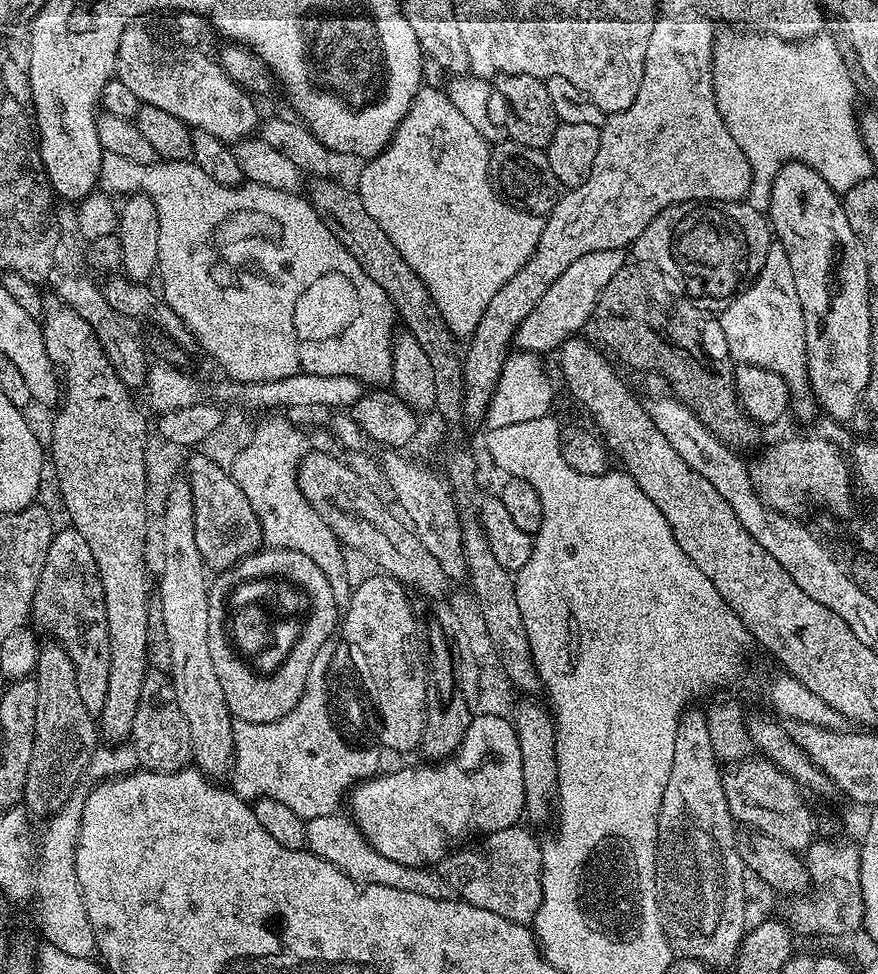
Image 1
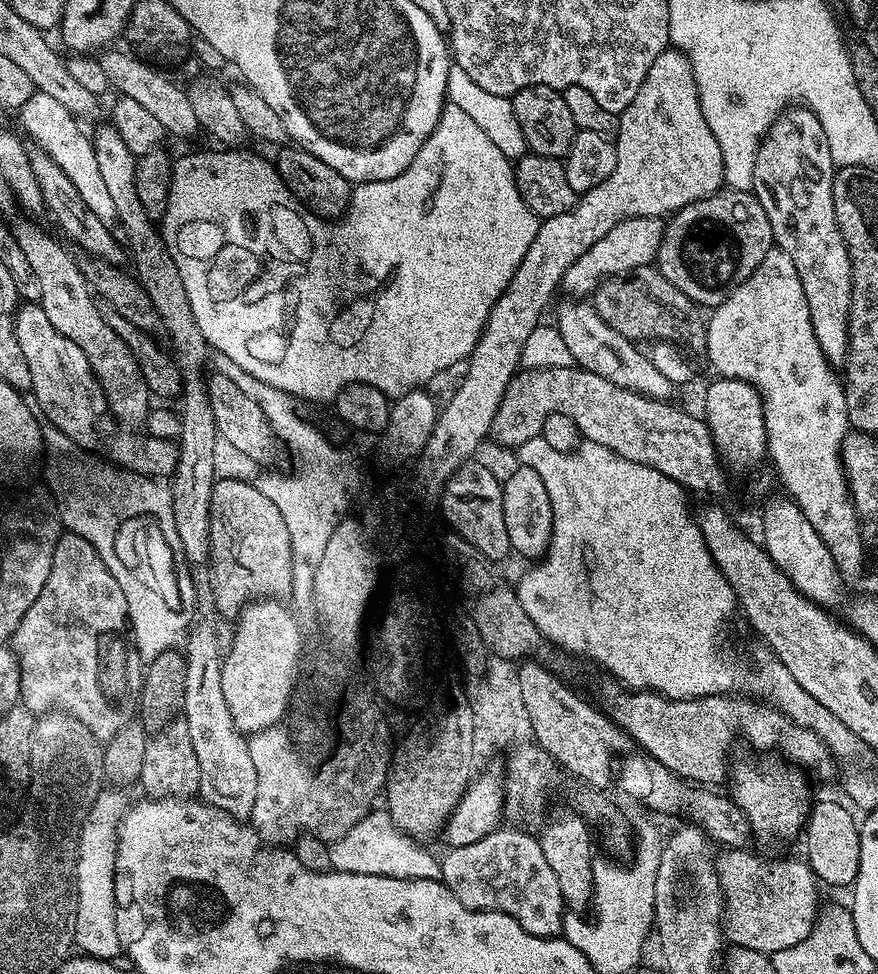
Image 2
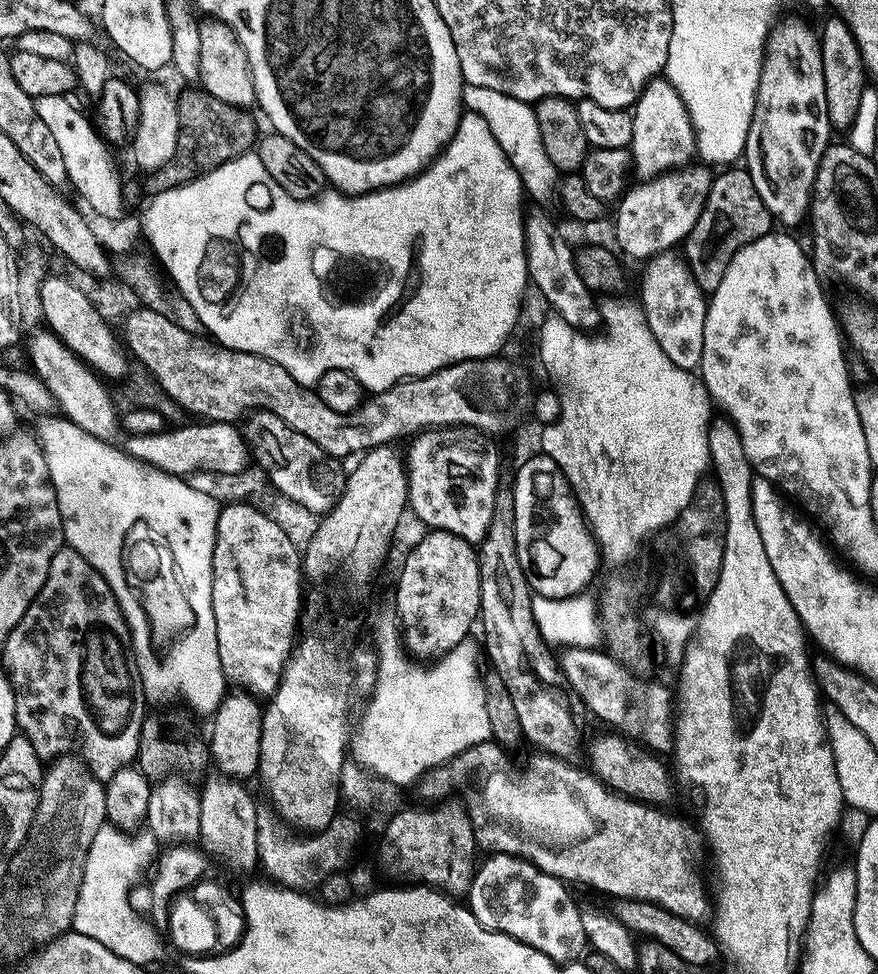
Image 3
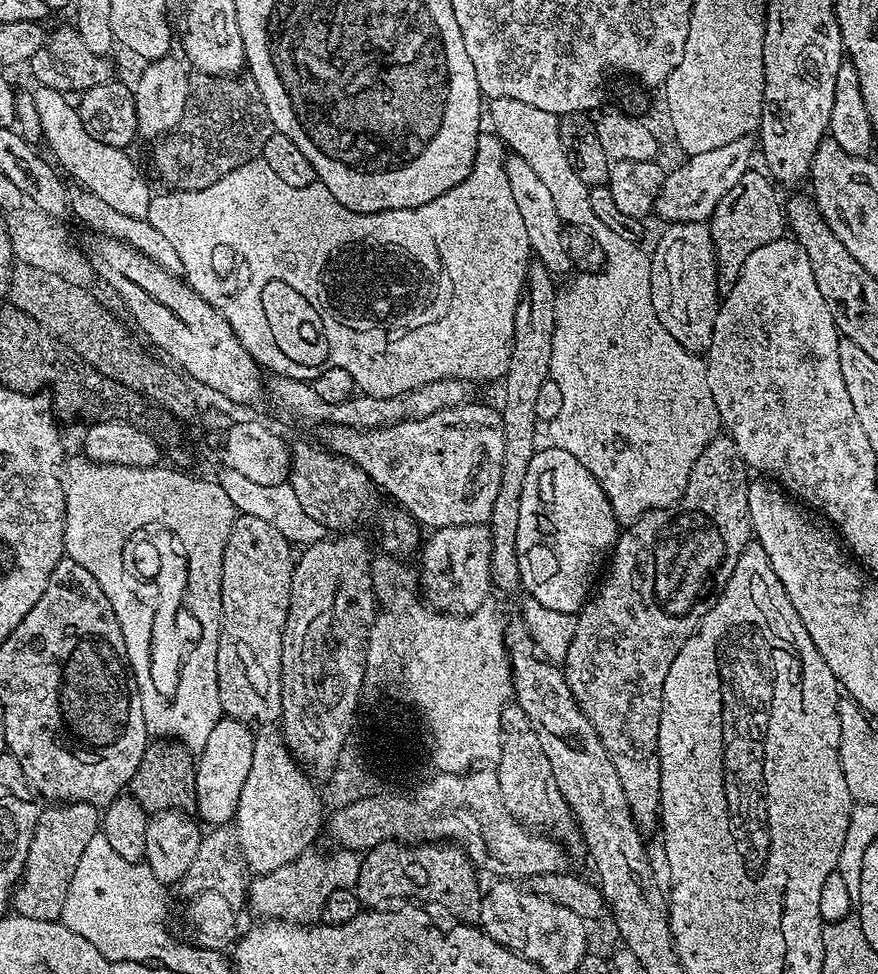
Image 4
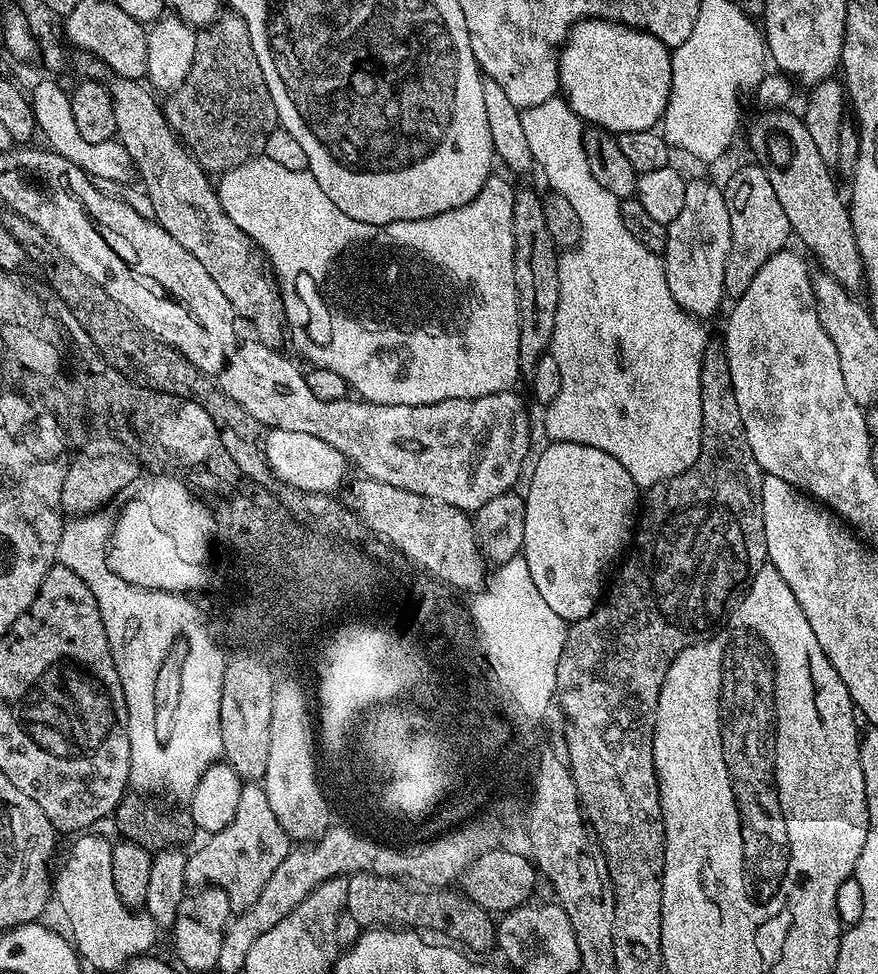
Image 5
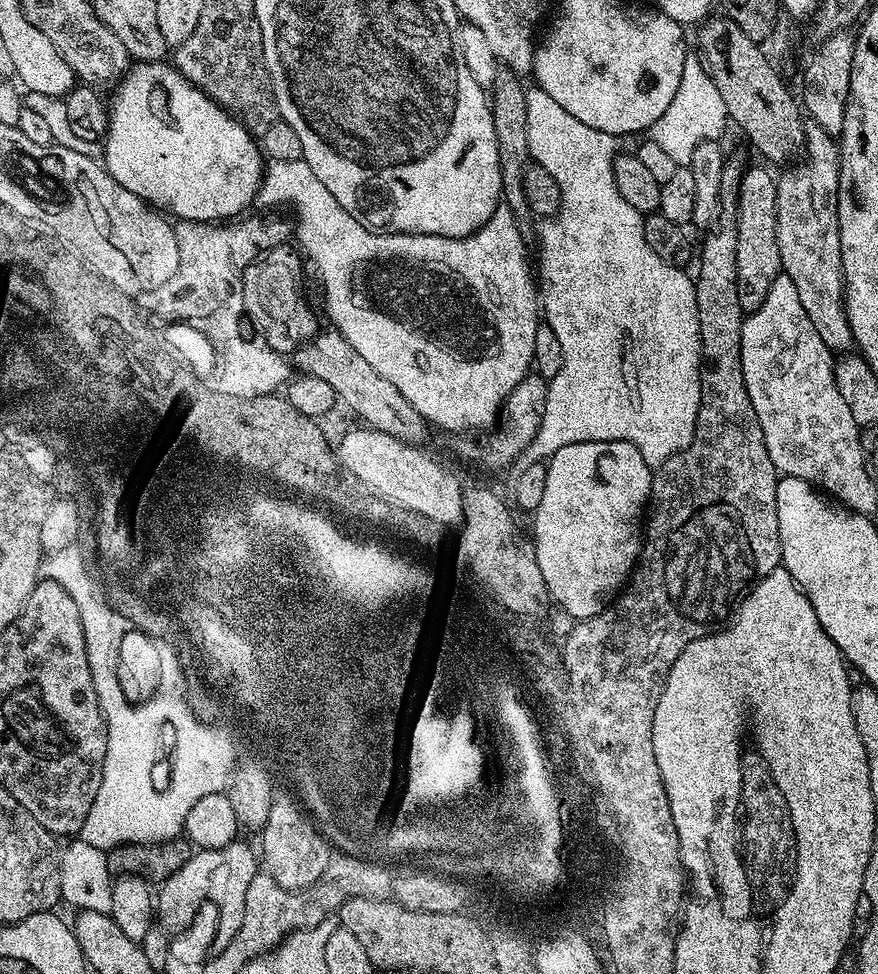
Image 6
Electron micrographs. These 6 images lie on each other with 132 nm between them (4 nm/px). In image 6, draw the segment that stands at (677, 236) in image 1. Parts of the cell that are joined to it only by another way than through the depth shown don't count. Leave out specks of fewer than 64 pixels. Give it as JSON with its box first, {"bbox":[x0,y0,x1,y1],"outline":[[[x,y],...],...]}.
{"bbox":[736,167,782,314],"outline":[[[745,167],[744,177],[740,180],[740,194],[736,203],[736,229],[738,230],[738,254],[736,255],[736,281],[738,282],[738,302],[747,314],[758,310],[770,294],[774,278],[782,275],[780,255],[778,254],[778,190],[777,177],[767,172],[769,169]]]}

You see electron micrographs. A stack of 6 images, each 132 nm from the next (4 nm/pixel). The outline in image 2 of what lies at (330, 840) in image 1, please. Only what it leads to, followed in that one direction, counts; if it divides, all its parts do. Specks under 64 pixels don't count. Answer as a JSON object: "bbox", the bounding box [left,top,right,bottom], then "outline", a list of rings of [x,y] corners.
{"bbox":[329,810,440,880],"outline":[[[373,810],[369,812],[362,822],[358,822],[329,847],[330,862],[332,868],[346,874],[358,876],[381,876],[382,878],[394,878],[395,880],[440,880],[440,860],[432,857],[427,852],[427,847],[415,840],[409,839],[404,832],[398,830],[390,817],[383,811]]]}

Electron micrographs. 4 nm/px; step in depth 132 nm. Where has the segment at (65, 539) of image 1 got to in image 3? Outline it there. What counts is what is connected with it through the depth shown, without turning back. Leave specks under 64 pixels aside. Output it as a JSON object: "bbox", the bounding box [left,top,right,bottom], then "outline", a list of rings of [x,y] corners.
{"bbox":[2,546,146,782],"outline":[[[65,546],[54,554],[42,590],[22,614],[22,622],[10,630],[2,656],[3,671],[8,673],[14,690],[16,727],[41,758],[55,758],[75,750],[101,782],[107,782],[119,768],[137,759],[146,697],[132,654],[132,635],[106,578],[78,550]]]}

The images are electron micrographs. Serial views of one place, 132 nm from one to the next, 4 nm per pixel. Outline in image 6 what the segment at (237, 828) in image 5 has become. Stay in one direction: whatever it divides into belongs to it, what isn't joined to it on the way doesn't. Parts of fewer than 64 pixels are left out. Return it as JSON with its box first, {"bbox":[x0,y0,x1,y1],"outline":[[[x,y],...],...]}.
{"bbox":[158,842,258,952],"outline":[[[233,842],[224,848],[206,848],[197,851],[190,858],[190,862],[182,866],[182,870],[170,874],[170,878],[159,885],[158,920],[165,929],[186,929],[194,922],[194,914],[198,914],[200,907],[206,903],[216,904],[220,917],[218,934],[212,943],[212,952],[221,952],[226,950],[226,946],[230,946],[234,934],[242,930],[246,914],[246,892],[258,871],[258,856],[254,848],[252,853],[250,845],[240,843]]]}

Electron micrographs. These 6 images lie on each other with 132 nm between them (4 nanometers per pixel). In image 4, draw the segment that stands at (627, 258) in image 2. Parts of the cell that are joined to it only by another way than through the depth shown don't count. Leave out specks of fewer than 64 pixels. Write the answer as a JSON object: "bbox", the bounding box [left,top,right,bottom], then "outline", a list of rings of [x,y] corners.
{"bbox":[655,135,757,222],"outline":[[[747,135],[739,136],[726,146],[688,156],[677,169],[665,175],[664,185],[656,199],[655,215],[660,215],[664,222],[707,221],[718,202],[722,202],[722,197],[738,182],[738,178],[742,178],[742,174],[753,167],[752,151],[755,153],[757,148],[757,141]]]}

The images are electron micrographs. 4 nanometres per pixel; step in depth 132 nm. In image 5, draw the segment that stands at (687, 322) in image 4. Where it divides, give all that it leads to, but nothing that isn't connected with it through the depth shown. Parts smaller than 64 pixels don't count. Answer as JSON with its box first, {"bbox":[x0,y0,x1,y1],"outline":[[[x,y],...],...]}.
{"bbox":[662,177,730,320],"outline":[[[703,177],[688,181],[685,205],[674,222],[667,225],[667,248],[662,253],[667,286],[675,301],[685,312],[702,320],[712,315],[724,302],[725,266],[730,252],[730,214],[727,213],[724,192],[718,184],[716,186],[709,180]]]}

